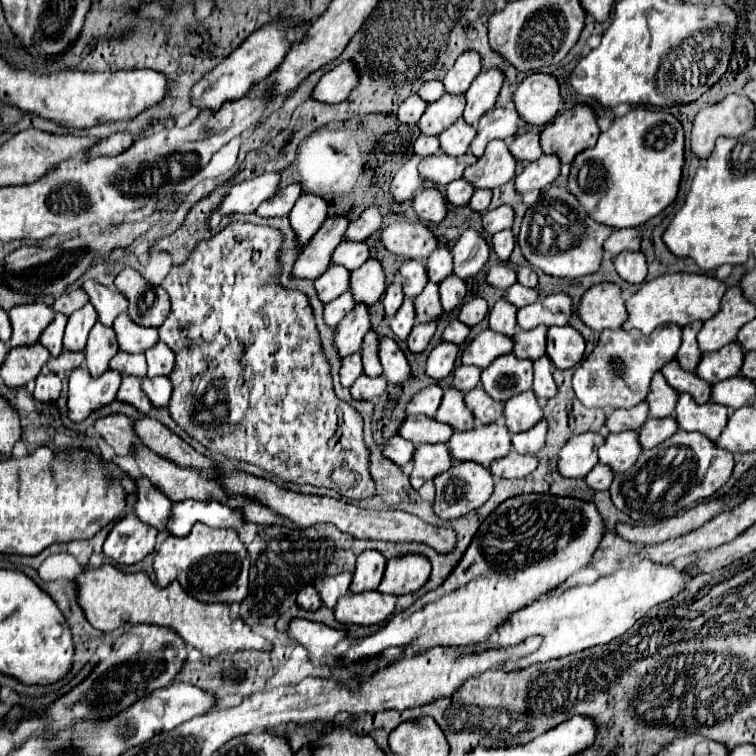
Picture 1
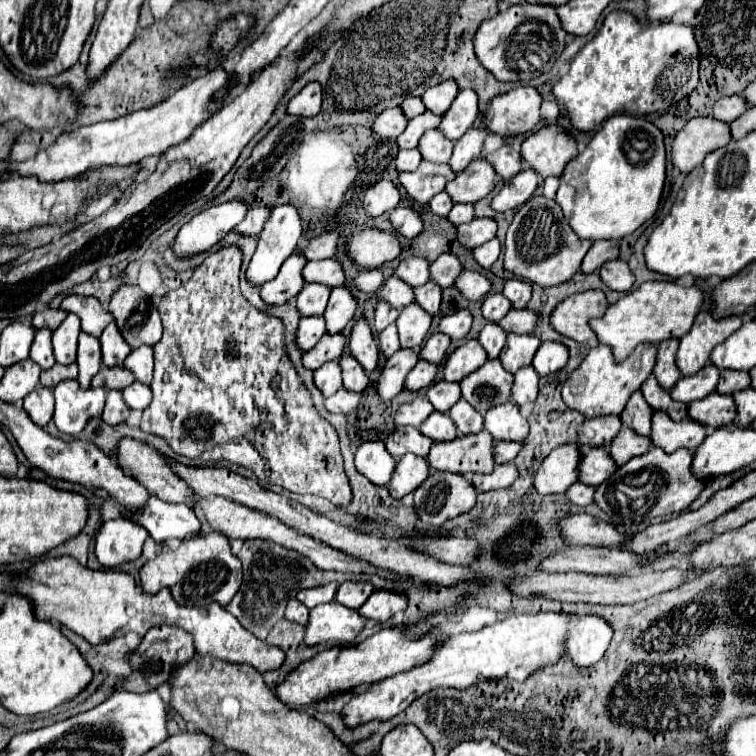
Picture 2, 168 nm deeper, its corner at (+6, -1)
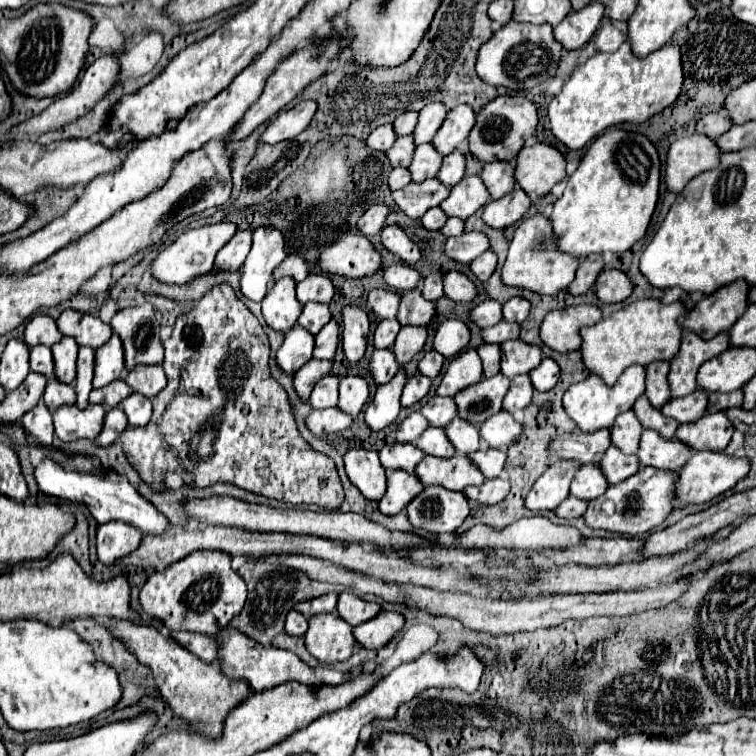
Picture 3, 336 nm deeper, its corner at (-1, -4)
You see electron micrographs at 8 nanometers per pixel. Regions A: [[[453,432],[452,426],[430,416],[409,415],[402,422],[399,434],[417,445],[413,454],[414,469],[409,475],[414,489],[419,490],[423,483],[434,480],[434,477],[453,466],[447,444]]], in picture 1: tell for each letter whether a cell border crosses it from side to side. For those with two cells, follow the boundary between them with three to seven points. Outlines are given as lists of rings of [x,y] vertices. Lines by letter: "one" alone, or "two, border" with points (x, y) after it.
A: two, border (446, 444), (444, 442), (421, 443), (417, 446)

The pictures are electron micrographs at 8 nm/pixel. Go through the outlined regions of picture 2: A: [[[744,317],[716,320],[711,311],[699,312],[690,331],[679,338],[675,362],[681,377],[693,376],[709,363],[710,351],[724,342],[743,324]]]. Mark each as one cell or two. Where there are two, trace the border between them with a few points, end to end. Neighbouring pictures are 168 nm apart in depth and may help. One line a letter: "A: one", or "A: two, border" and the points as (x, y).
A: one

